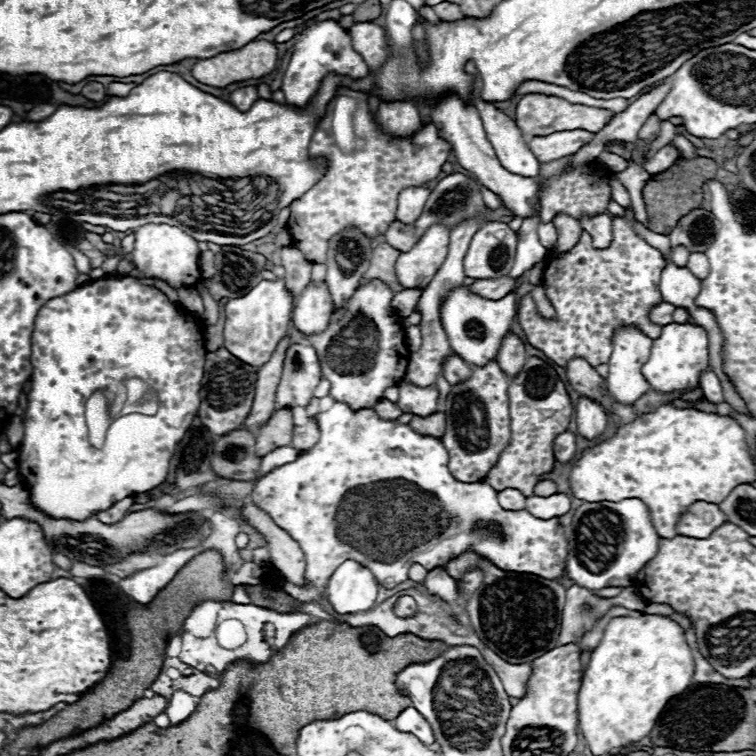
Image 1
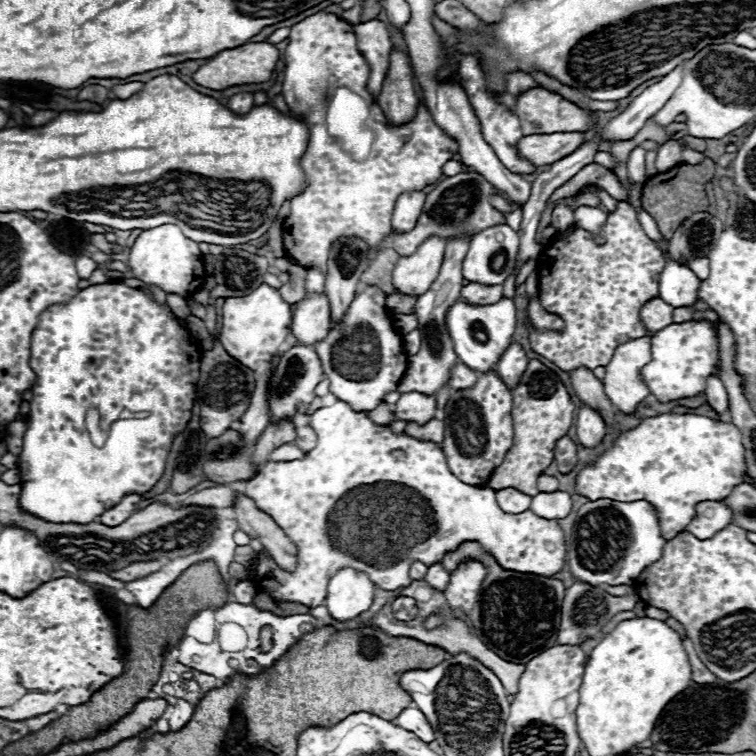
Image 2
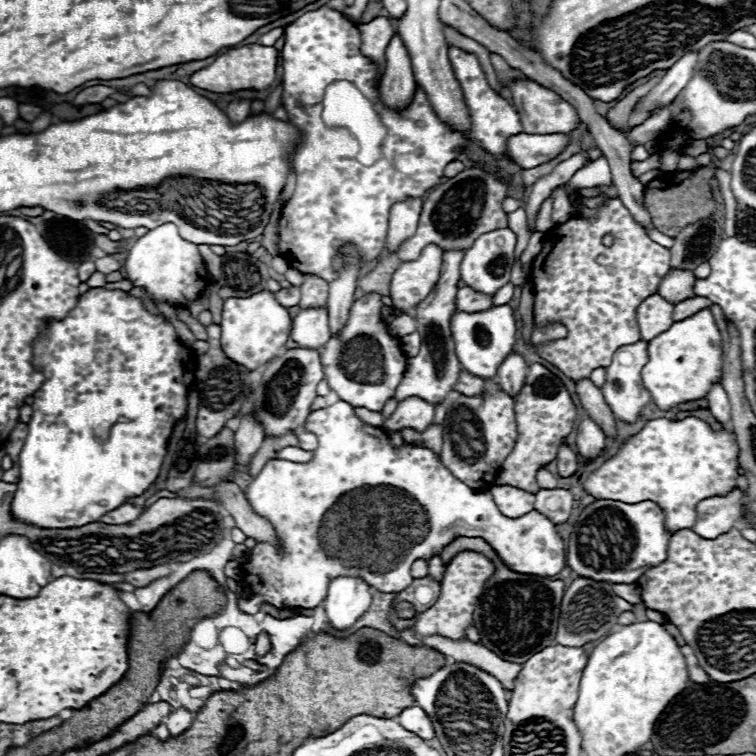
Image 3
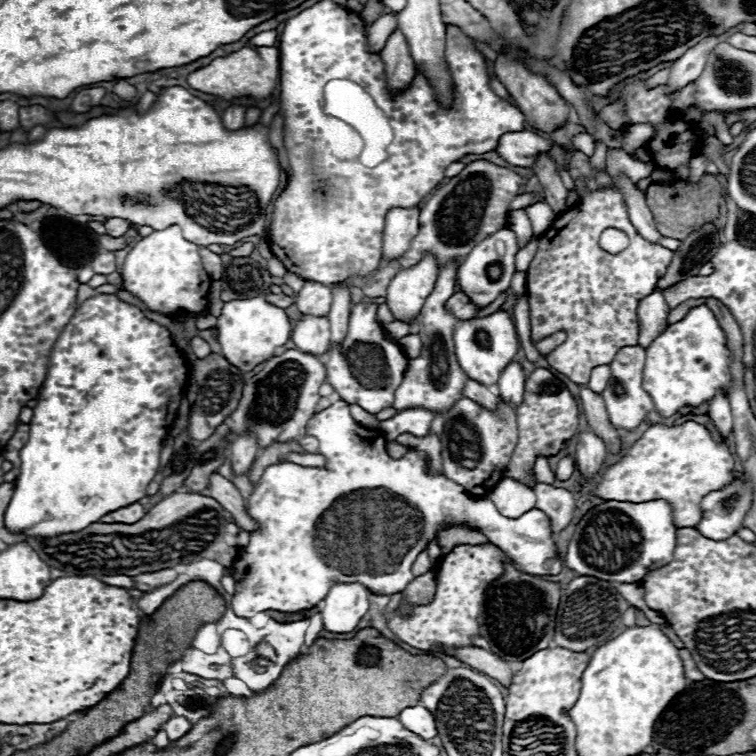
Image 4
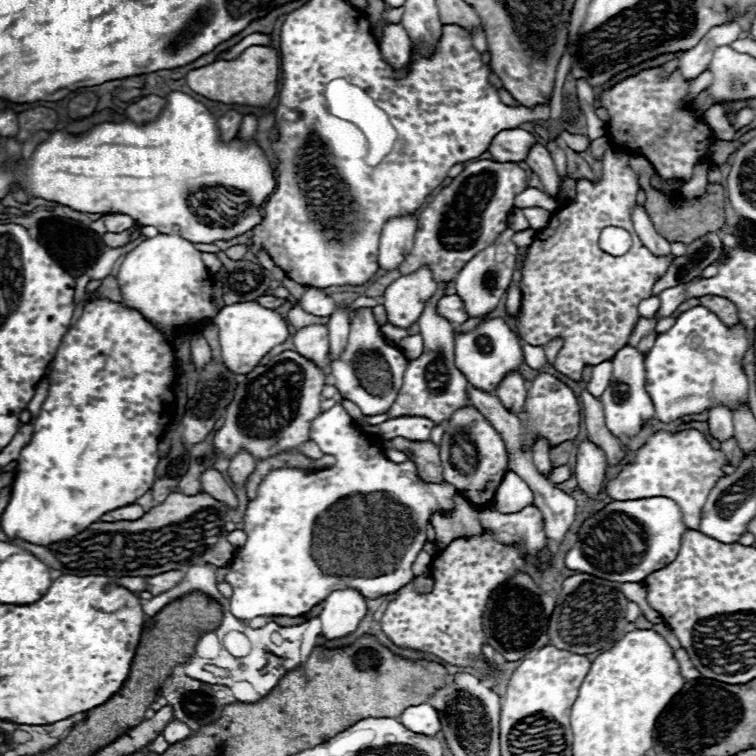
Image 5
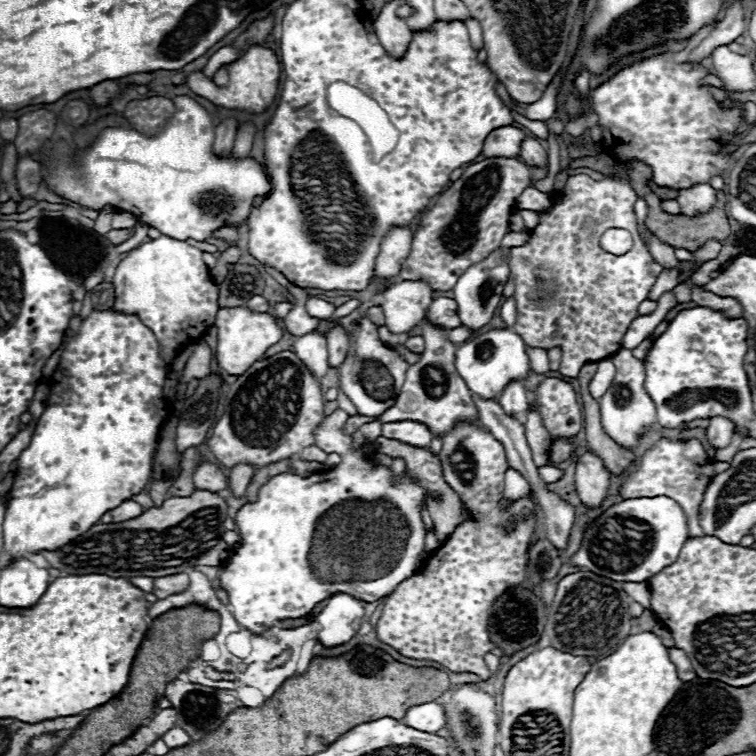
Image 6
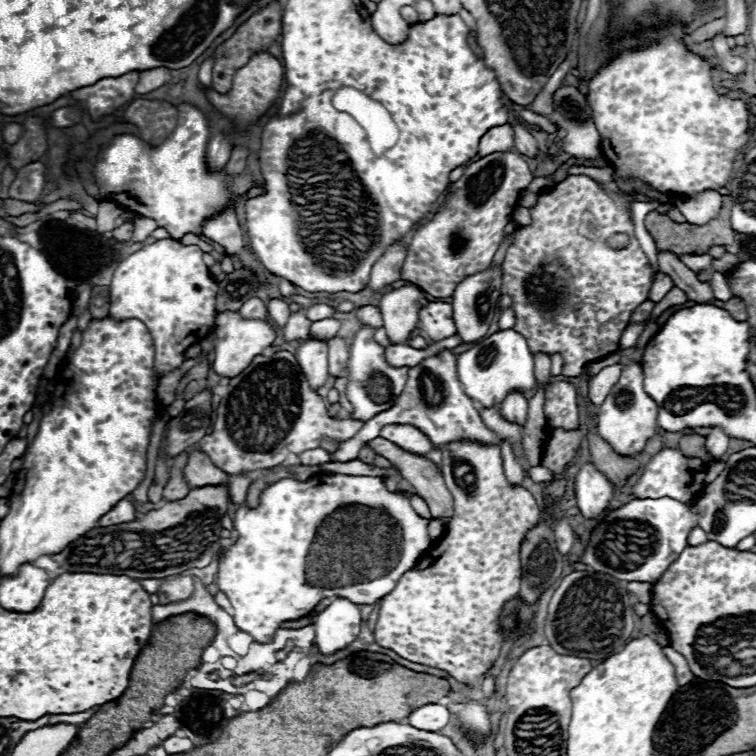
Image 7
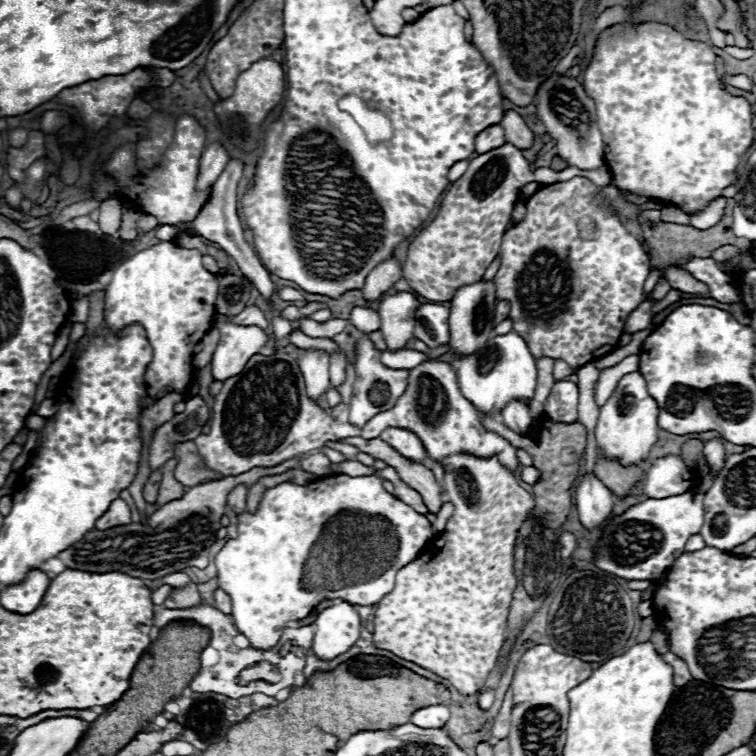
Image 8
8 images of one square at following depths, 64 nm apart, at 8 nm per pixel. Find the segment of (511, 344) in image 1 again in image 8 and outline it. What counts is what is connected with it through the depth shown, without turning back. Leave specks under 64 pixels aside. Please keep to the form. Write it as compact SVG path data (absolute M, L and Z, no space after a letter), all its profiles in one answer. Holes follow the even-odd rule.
M510 400L504 408L502 408L502 422L518 432L518 434L526 434L528 428L530 428L530 410L528 410L528 404L524 402L518 402L518 400Z

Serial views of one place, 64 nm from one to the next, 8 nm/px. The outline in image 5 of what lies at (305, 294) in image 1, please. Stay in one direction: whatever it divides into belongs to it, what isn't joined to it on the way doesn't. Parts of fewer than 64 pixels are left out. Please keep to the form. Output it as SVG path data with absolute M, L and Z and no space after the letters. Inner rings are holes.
M310 324L294 332L294 346L298 354L318 362L324 366L324 358L328 356L328 326L326 324Z

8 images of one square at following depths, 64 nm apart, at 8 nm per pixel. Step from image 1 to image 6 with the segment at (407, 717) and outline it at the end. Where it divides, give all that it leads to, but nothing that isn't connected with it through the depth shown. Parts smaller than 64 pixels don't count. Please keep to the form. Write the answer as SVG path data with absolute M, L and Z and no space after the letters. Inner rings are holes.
M426 702L426 704L420 704L420 706L408 708L406 716L400 722L414 728L414 730L436 734L440 728L444 728L446 716L444 716L444 710L442 710L440 704Z

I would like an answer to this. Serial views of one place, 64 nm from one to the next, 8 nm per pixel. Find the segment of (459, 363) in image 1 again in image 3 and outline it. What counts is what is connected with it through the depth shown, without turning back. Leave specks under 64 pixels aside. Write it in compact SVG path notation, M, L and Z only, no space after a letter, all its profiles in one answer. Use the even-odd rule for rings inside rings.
M460 370L454 390L458 390L460 394L480 394L482 392L482 382L484 380L480 376L474 376L474 374L468 374L466 370Z

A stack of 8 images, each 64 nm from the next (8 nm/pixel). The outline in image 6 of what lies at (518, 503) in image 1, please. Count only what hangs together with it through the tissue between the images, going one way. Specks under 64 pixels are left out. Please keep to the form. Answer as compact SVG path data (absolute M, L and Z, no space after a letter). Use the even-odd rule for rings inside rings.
M508 468L506 478L504 478L504 500L514 502L514 500L520 500L526 496L532 496L526 478L522 478L522 474L518 474L516 470Z

